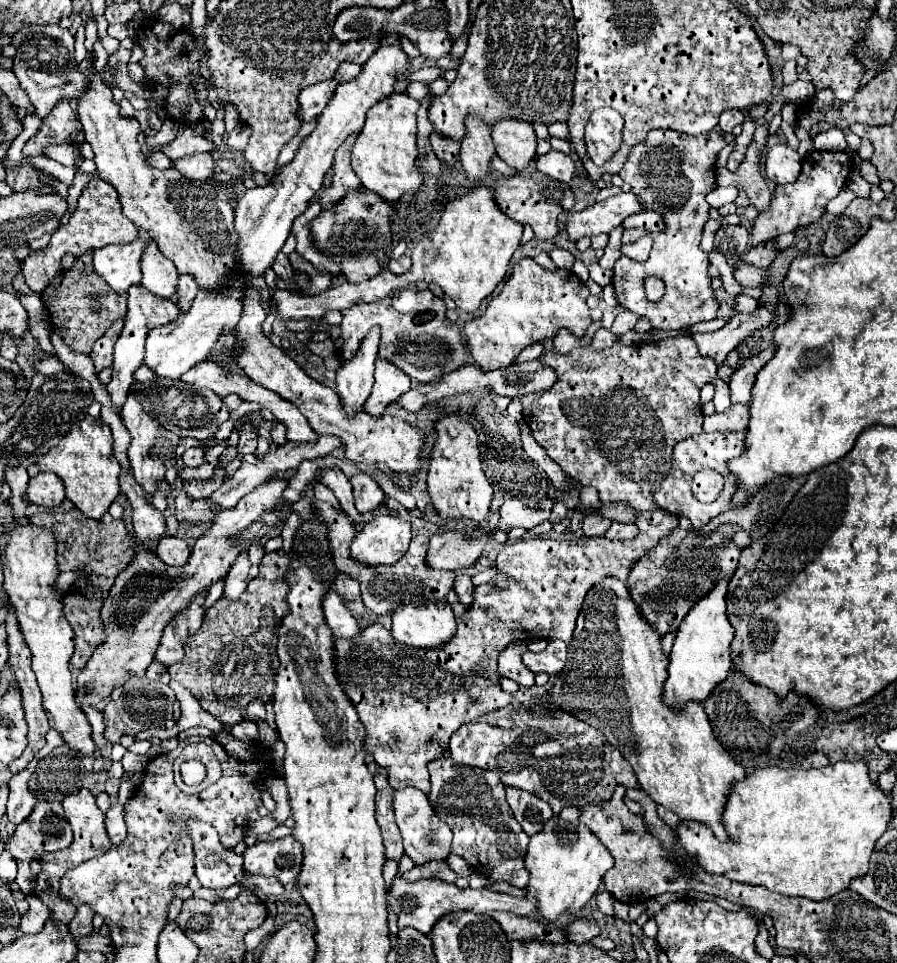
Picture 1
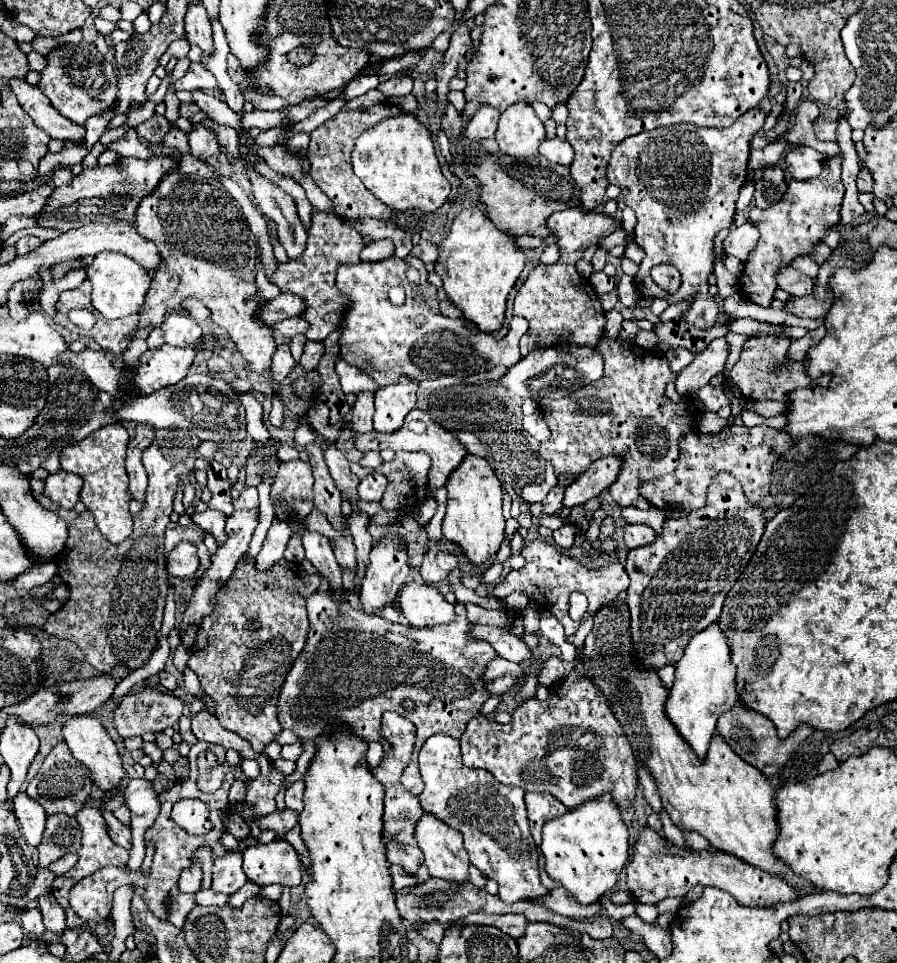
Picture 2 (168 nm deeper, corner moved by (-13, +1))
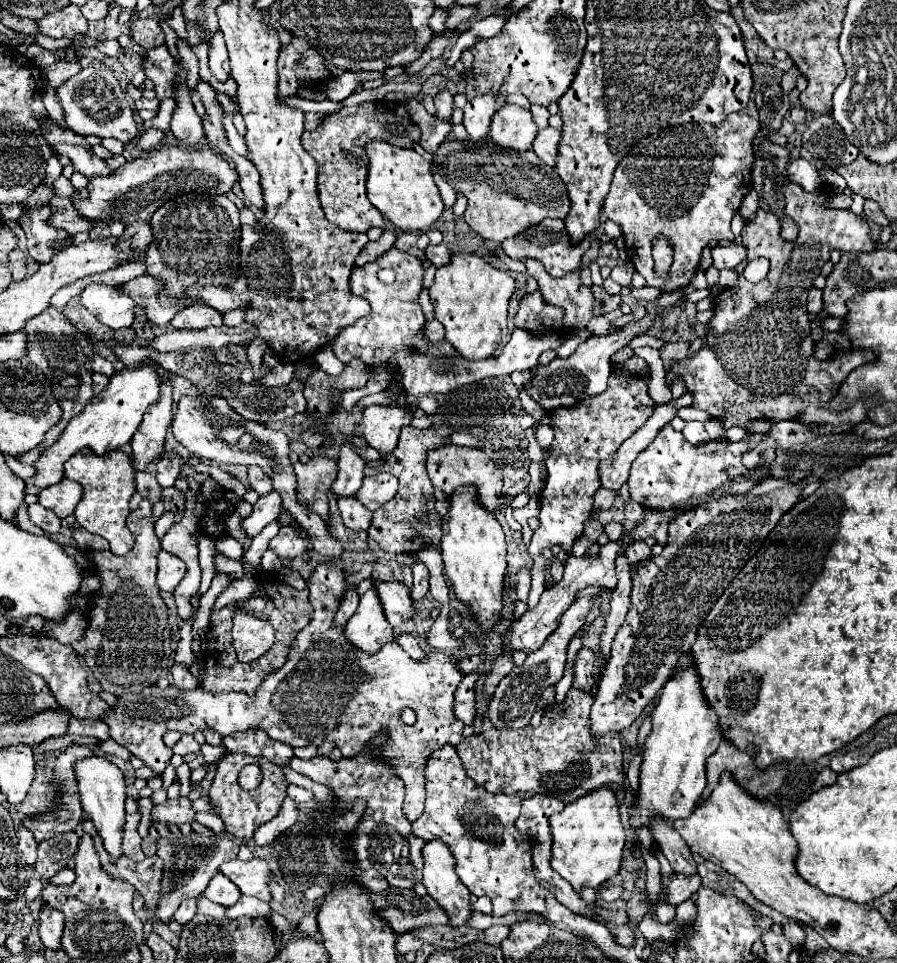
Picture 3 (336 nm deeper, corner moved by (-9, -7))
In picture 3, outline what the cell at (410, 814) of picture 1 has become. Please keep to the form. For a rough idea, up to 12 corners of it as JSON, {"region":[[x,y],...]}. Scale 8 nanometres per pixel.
{"region":[[443,841],[423,847],[423,885],[449,925],[467,925],[471,891]]}

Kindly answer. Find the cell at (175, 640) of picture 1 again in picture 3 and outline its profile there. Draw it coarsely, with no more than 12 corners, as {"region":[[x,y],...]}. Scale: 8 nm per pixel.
{"region":[[277,491],[259,497],[241,529],[253,539],[281,511]]}

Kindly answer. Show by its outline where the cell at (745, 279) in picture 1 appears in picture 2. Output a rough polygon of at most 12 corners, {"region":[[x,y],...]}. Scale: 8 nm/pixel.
{"region":[[793,267],[781,269],[777,283],[795,297],[813,293],[813,279]]}

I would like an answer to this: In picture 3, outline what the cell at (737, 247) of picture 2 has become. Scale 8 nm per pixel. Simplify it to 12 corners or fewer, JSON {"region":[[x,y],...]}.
{"region":[[743,243],[713,247],[717,269],[735,269],[745,259]]}

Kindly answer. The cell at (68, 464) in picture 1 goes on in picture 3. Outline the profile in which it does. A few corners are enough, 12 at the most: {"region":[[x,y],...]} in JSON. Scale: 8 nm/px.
{"region":[[83,449],[65,477],[83,487],[77,523],[131,551],[125,525],[135,493],[131,457]]}

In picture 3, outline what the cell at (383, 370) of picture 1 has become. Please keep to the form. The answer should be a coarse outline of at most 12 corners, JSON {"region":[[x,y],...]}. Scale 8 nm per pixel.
{"region":[[371,405],[355,433],[387,457],[413,413]]}

